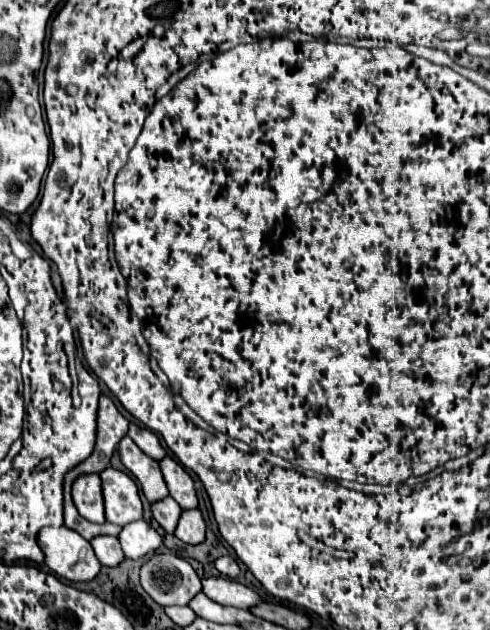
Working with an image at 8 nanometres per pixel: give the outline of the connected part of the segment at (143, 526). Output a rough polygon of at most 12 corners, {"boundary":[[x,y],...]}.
{"boundary":[[146,520],[126,524],[118,538],[126,558],[140,560],[162,546]]}

